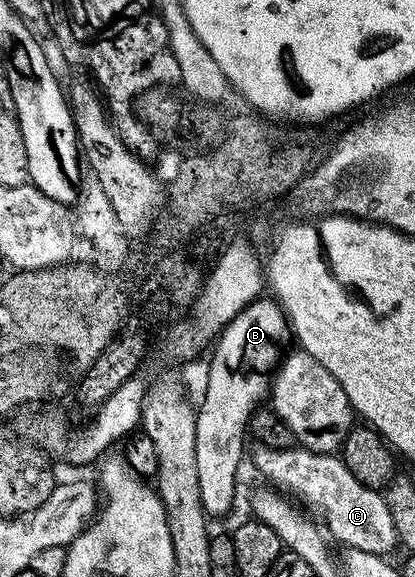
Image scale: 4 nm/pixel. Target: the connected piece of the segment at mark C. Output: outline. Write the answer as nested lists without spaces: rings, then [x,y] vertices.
[[[257,444],[254,449],[253,464],[270,480],[266,481],[270,485],[284,490],[290,497],[298,496],[307,507],[314,508],[325,519],[326,525],[324,524],[324,527],[327,532],[327,527],[329,527],[330,532],[328,532],[328,535],[330,537],[333,535],[341,543],[341,546],[363,550],[376,556],[385,556],[389,554],[393,547],[398,547],[399,541],[395,530],[395,522],[391,522],[391,510],[387,510],[384,495],[378,489],[363,486],[363,482],[356,480],[351,474],[351,470],[347,470],[347,466],[341,460],[340,455],[312,452],[300,446],[275,450],[274,448]]]

